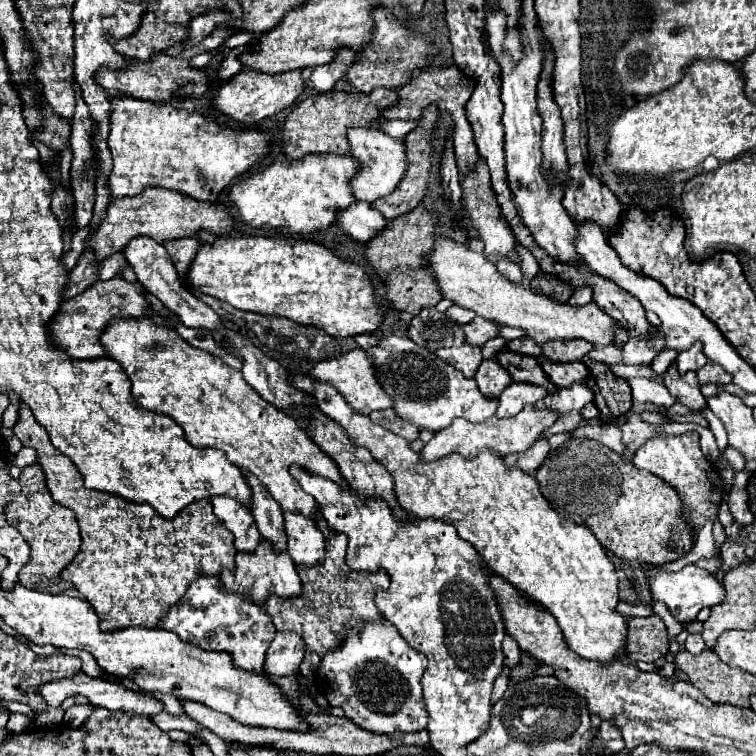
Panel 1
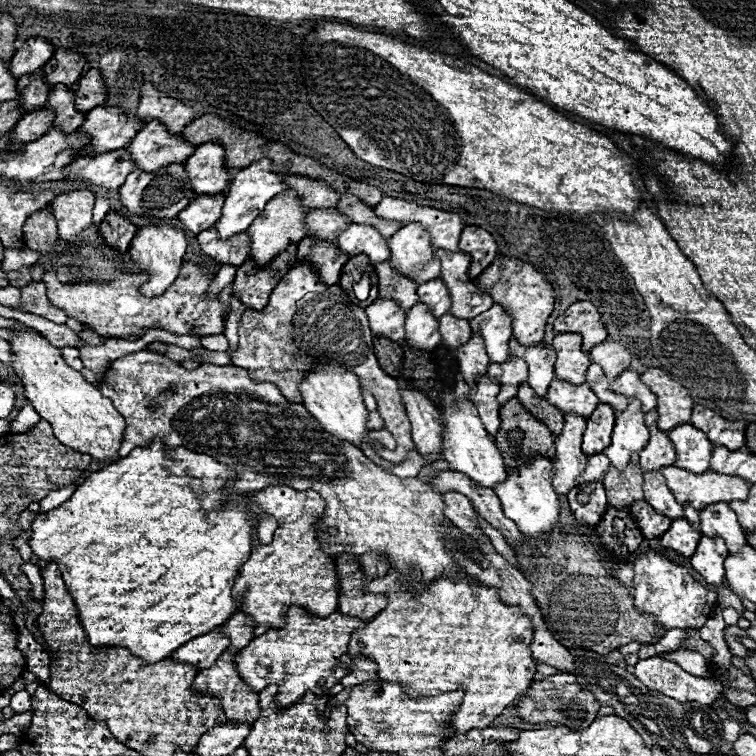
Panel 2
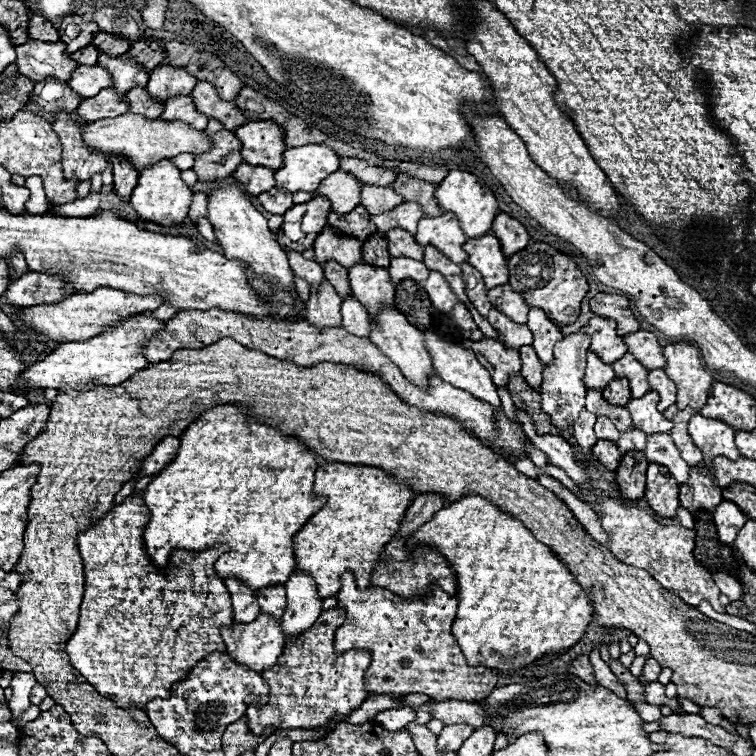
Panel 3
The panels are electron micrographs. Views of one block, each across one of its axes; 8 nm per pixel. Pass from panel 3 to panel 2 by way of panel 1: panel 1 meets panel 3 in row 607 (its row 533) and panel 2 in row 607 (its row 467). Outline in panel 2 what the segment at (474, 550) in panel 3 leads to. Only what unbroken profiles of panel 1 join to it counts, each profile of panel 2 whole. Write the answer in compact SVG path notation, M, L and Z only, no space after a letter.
M390 572L388 576L384 578L376 578L372 582L368 582L364 586L364 592L370 592L370 594L384 594L386 596L386 608L382 612L378 612L366 626L364 630L358 630L350 636L350 646L348 646L348 654L352 658L358 658L358 656L364 656L364 658L370 658L378 664L378 678L382 682L402 682L400 686L404 688L404 692L408 692L410 696L434 696L434 694L444 694L444 692L454 692L454 690L460 690L464 688L464 698L462 698L462 704L458 708L458 712L452 716L452 722L448 722L448 728L464 734L472 728L488 728L496 716L500 716L500 712L504 708L508 708L518 696L522 696L532 680L534 680L534 674L536 674L536 660L532 658L532 652L530 652L530 642L532 642L532 624L530 624L530 618L524 616L520 612L520 608L514 608L514 606L506 606L500 598L498 598L498 592L496 588L488 588L488 586L482 586L482 584L464 584L464 582L452 582L452 580L436 580L432 582L428 588L422 588L422 592L416 596L416 594L410 594L408 590L404 590L404 586L398 582L398 574L396 572Z

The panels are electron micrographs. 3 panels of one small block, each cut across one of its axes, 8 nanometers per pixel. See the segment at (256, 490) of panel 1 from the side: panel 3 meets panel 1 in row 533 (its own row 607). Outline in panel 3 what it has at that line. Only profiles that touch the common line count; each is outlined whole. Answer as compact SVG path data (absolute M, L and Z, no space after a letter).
M282 586L278 588L264 588L264 592L256 592L260 610L264 614L270 614L274 618L280 618L286 608L286 590Z

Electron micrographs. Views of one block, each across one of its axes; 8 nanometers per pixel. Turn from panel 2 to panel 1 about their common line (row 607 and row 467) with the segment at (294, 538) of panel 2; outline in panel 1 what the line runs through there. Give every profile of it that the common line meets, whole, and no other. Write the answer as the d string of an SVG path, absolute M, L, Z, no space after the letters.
M150 316L112 318L106 324L104 332L100 334L100 346L106 350L108 358L120 362L120 366L124 368L124 372L128 374L128 378L132 382L132 396L142 408L156 412L156 414L168 414L172 420L176 420L176 424L186 432L186 438L192 446L196 446L196 448L210 446L210 448L224 450L232 464L236 464L238 468L242 468L246 472L252 472L268 488L268 492L282 506L284 512L304 514L312 522L316 522L316 518L320 518L316 500L300 488L300 484L290 474L290 466L300 466L302 470L306 470L310 474L330 478L340 486L348 486L348 482L344 480L344 476L340 474L340 470L332 462L332 458L322 454L322 450L312 442L312 438L302 430L302 426L298 426L294 416L288 416L284 410L262 400L260 394L244 382L240 370L230 368L218 356L214 356L206 350L190 346L172 328L158 326Z

